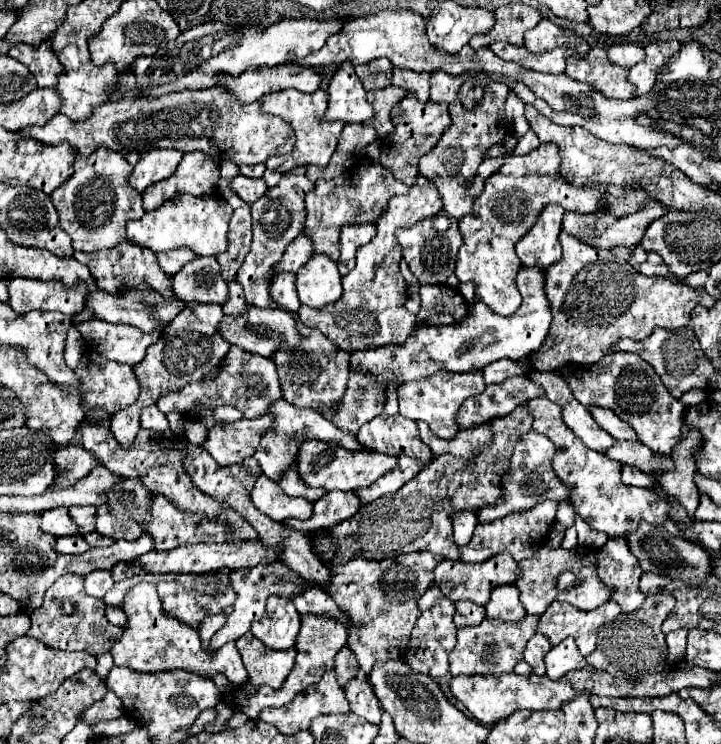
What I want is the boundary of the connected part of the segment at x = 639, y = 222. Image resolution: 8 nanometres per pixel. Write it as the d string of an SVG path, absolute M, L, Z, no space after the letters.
M651 198L651 202L647 202L647 206L643 206L643 210L635 212L635 214L627 214L623 218L617 218L615 214L611 214L609 210L603 212L593 212L593 214L579 214L579 212L565 212L563 218L563 230L573 234L575 238L583 240L589 246L595 248L613 248L613 246L635 246L641 242L647 226L655 220L661 218L663 214L667 214L667 208L661 202L655 202Z

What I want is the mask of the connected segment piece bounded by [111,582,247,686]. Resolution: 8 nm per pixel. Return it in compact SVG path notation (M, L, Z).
M141 582L139 586L133 586L127 590L127 598L123 600L123 612L127 614L127 624L123 628L123 636L115 646L111 648L115 666L127 666L137 672L159 672L159 670L189 670L195 674L225 674L231 684L243 686L247 682L247 670L241 662L241 654L235 646L235 642L225 644L219 648L213 658L201 648L201 640L197 630L191 626L179 622L177 618L171 618L163 612L163 606L159 602L155 586L151 582Z

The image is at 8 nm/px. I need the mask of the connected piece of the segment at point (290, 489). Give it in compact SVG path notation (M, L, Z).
M297 460L293 462L293 466L287 468L289 472L283 476L283 482L279 482L279 486L285 490L285 494L289 496L301 496L309 502L317 502L327 490L319 490L319 488L311 488L307 486L301 478L299 478L299 470L297 470Z

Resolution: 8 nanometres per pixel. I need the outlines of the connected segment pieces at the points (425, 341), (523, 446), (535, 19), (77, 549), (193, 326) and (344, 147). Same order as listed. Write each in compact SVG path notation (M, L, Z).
M527 266L519 268L517 288L523 296L523 304L513 316L499 316L489 310L485 304L475 304L473 312L459 326L423 326L417 324L417 332L407 338L403 346L381 346L363 352L351 354L351 370L363 370L375 376L385 376L387 380L399 378L401 382L419 380L435 374L437 370L449 372L467 372L481 370L483 366L501 360L521 360L531 352L539 350L545 342L551 324L551 308L543 290L543 274L545 270L527 270Z
M529 430L529 434L523 434L519 438L519 442L515 444L515 450L509 458L509 468L505 470L505 476L501 480L503 498L501 498L501 502L495 502L495 506L483 506L483 510L479 510L479 514L477 514L479 524L495 522L513 512L531 510L533 506L537 506L539 502L545 502L545 500L553 500L553 502L567 500L569 490L557 478L557 474L553 472L553 466L551 466L553 454L555 454L555 446L547 436L543 436L535 430Z
M521 2L517 4L505 4L495 10L495 26L489 30L489 34L475 34L469 44L473 48L489 46L495 40L509 42L515 46L523 46L523 34L525 30L539 24L541 14L533 6L525 6Z
M67 536L58 538L55 543L55 549L61 554L79 555L87 552L91 546L85 542L83 536Z
M197 302L195 306L187 306L171 322L171 326L163 328L159 340L151 348L147 348L143 362L133 366L133 372L141 386L141 394L137 402L133 406L119 410L111 418L111 432L115 434L121 446L129 448L133 444L137 430L139 430L139 414L143 408L153 406L159 396L165 396L169 392L179 392L183 386L187 386L193 380L203 380L203 374L207 374L207 370L215 370L215 366L223 362L229 350L229 342L223 340L223 336L217 330L223 316L225 314L219 304L199 304Z
M347 124L339 138L337 150L333 152L327 166L307 166L307 176L311 182L317 180L333 180L337 174L353 168L363 156L365 148L377 140L377 134L371 126L363 124Z

